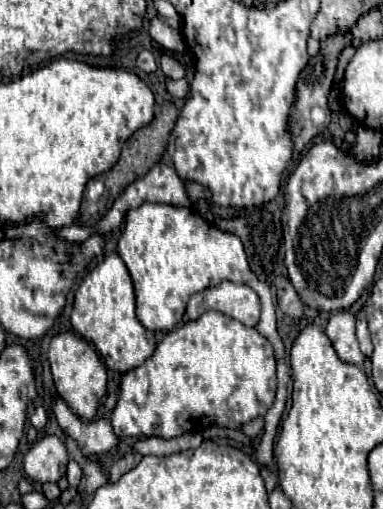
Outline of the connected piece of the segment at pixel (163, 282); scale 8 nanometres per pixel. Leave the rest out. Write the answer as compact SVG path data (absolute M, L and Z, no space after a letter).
M143 202L139 208L133 208L125 216L125 230L119 238L119 256L135 286L135 298L137 298L137 320L151 332L163 332L173 330L185 314L185 304L191 294L205 290L209 286L217 286L223 280L231 282L245 282L253 286L261 294L261 320L257 330L269 338L269 342L275 348L277 354L277 400L265 414L265 432L261 438L261 444L257 446L255 458L259 464L269 466L273 460L273 442L277 424L281 420L283 408L285 408L285 396L287 396L287 382L289 382L289 368L283 360L283 342L275 328L275 306L271 300L269 286L265 282L259 282L257 276L251 272L247 264L247 256L243 250L241 240L235 234L227 234L211 226L207 220L201 218L201 214L195 208L181 208L171 204L155 204L155 202Z

